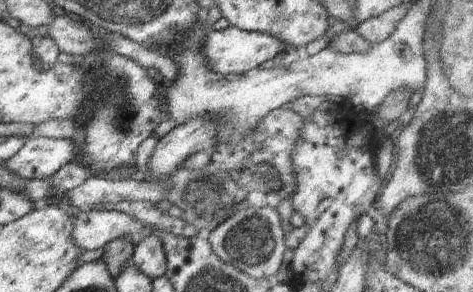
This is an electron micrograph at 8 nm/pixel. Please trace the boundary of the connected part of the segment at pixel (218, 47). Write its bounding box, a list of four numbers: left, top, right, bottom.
[204,26,286,74]

